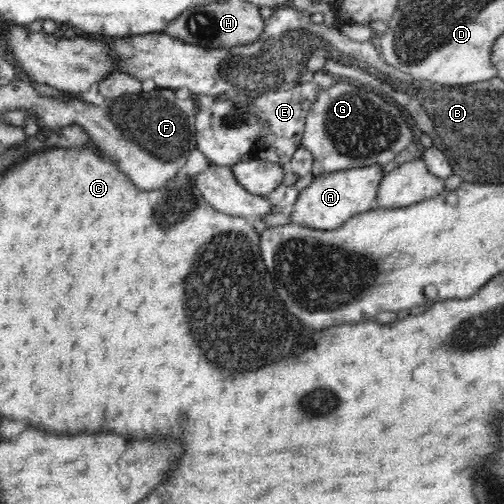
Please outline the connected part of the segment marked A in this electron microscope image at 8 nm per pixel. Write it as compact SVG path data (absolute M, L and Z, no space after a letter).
M372 165L314 176L312 182L298 192L298 199L288 214L291 222L308 228L332 230L354 215L375 208L378 184L386 169L383 165Z

